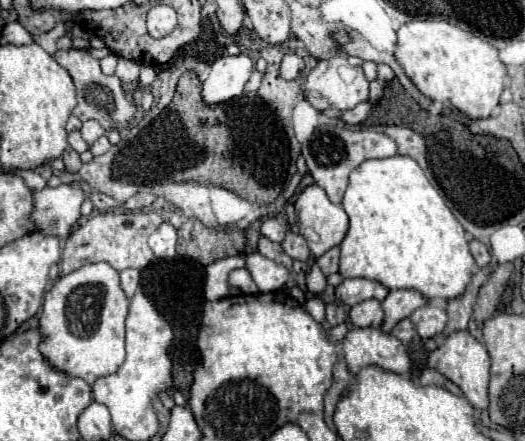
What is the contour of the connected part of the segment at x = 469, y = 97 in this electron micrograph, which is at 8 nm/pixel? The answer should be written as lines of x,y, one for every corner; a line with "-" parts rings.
410,16
408,24
398,30
398,44
394,52
394,58
404,68
406,76
430,100
442,102
446,98
472,120
488,118
498,106
506,80
506,66
498,58
498,50
490,42
446,20
413,19
414,16

